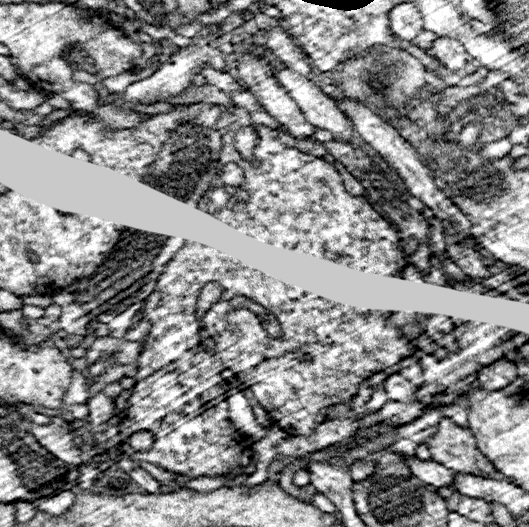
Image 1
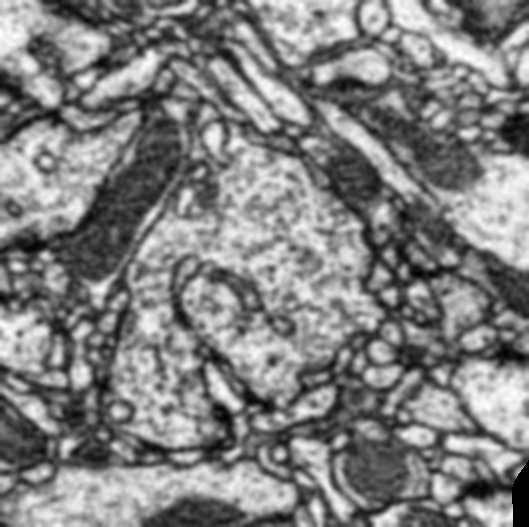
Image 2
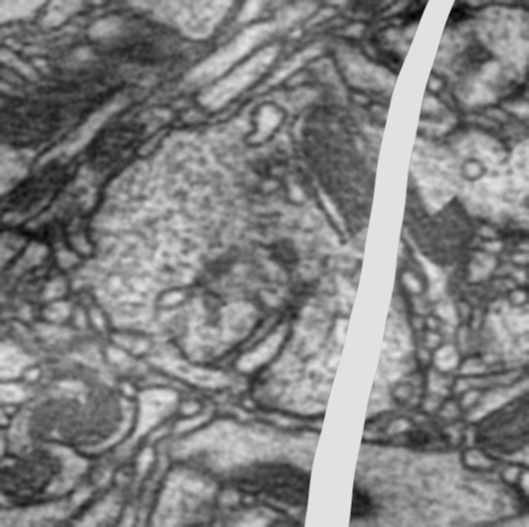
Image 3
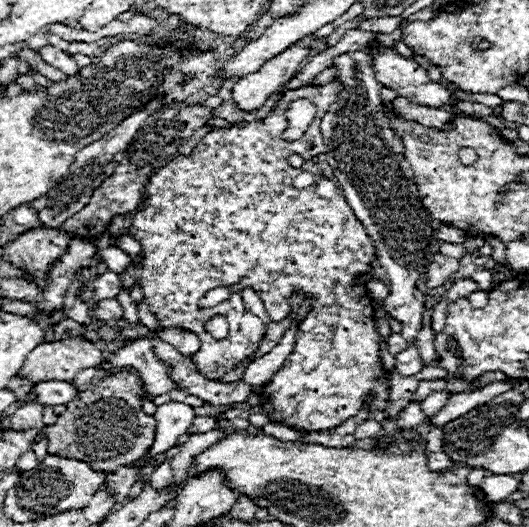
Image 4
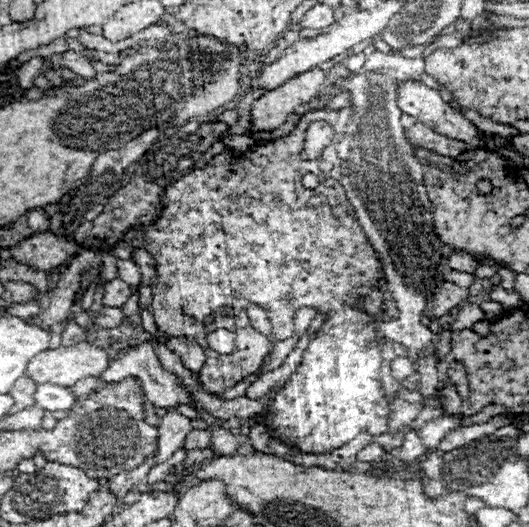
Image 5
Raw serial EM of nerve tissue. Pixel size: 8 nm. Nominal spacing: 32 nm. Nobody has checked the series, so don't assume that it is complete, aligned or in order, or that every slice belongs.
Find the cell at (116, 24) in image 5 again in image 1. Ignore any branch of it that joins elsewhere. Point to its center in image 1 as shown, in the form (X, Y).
(450, 53)

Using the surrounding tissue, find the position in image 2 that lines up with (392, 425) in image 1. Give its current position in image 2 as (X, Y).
(372, 391)

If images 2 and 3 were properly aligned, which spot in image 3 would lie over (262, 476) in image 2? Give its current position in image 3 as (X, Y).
(206, 431)

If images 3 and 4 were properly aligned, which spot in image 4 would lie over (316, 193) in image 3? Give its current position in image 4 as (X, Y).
(343, 187)

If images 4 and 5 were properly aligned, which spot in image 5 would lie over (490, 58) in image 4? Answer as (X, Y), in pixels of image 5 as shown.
(511, 90)

